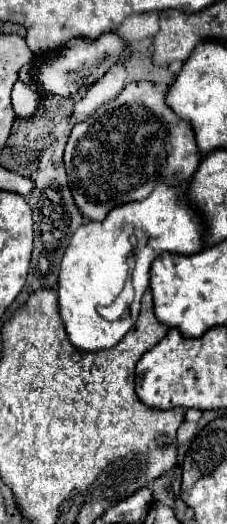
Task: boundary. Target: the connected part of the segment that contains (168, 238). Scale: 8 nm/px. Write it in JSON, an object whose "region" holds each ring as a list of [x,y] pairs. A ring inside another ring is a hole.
{"region":[[[188,184],[182,186],[182,194],[180,194],[180,188],[156,186],[148,198],[144,198],[140,202],[130,202],[130,204],[124,204],[124,206],[116,206],[114,210],[110,210],[110,214],[102,222],[88,222],[86,220],[74,232],[74,236],[72,236],[72,240],[70,240],[64,256],[62,256],[60,272],[58,272],[58,308],[60,308],[60,318],[64,322],[68,340],[70,340],[70,344],[74,348],[78,348],[82,352],[102,352],[102,350],[108,350],[108,348],[116,346],[122,340],[122,336],[136,322],[132,310],[136,308],[136,314],[138,314],[138,302],[140,302],[142,294],[148,288],[148,270],[150,270],[152,260],[162,256],[164,252],[180,254],[180,256],[192,256],[192,254],[200,252],[200,218],[196,218],[196,214],[192,214],[192,210],[188,210],[188,202],[184,202],[186,186]],[[132,234],[138,240],[136,242],[136,250],[130,244],[130,236]],[[130,256],[134,258],[134,272],[132,272],[132,276],[134,276],[134,294],[136,294],[134,304],[120,320],[114,320],[114,322],[104,320],[96,312],[96,306],[110,304],[122,292],[124,280],[128,278],[128,272],[130,272]]]}

